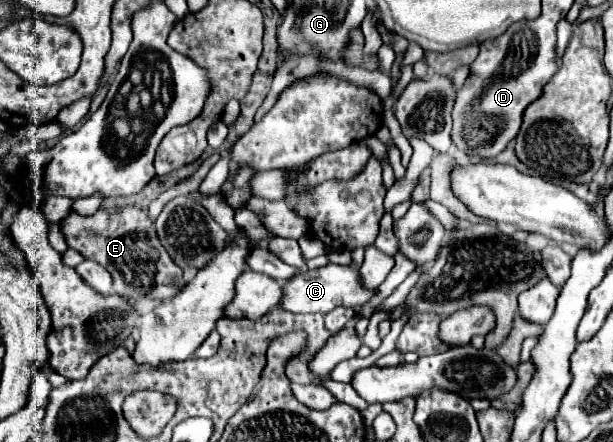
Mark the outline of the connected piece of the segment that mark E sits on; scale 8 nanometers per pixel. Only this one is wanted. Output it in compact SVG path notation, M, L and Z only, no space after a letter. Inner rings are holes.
M136 205L126 207L100 207L94 215L80 215L70 211L62 219L60 229L64 233L66 245L76 249L84 259L92 259L112 275L114 293L122 299L138 299L150 295L150 299L170 299L182 285L182 269L174 265L166 249L158 241L152 219Z

